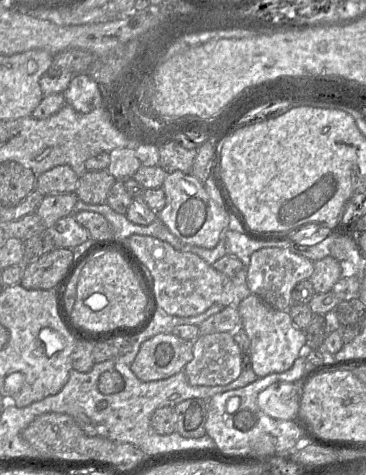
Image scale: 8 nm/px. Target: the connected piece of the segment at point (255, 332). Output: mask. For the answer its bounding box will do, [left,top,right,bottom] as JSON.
[237,293,307,377]

